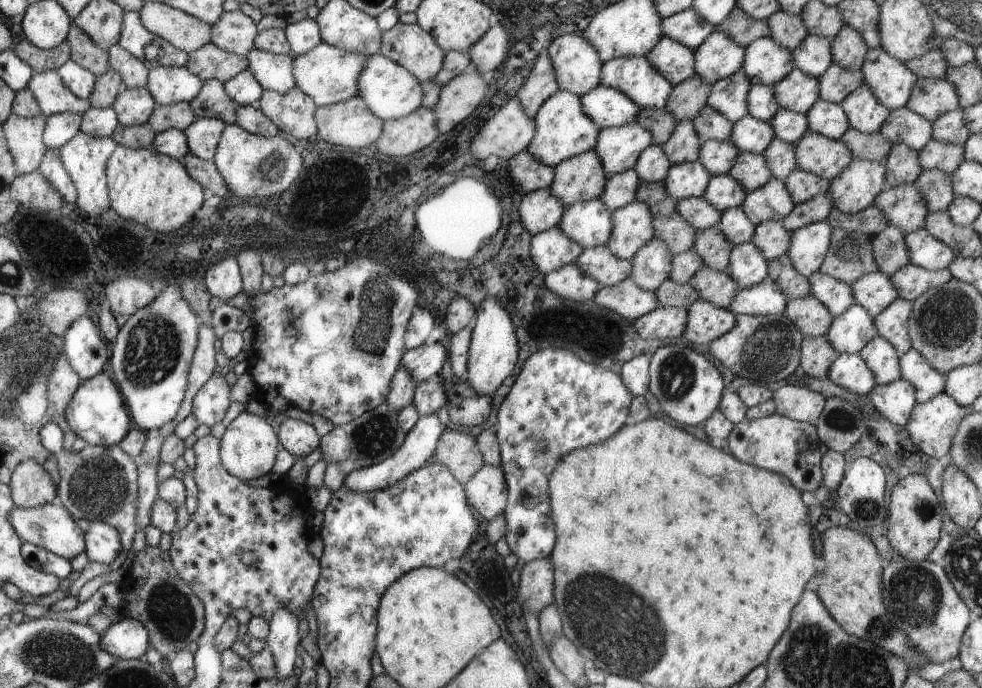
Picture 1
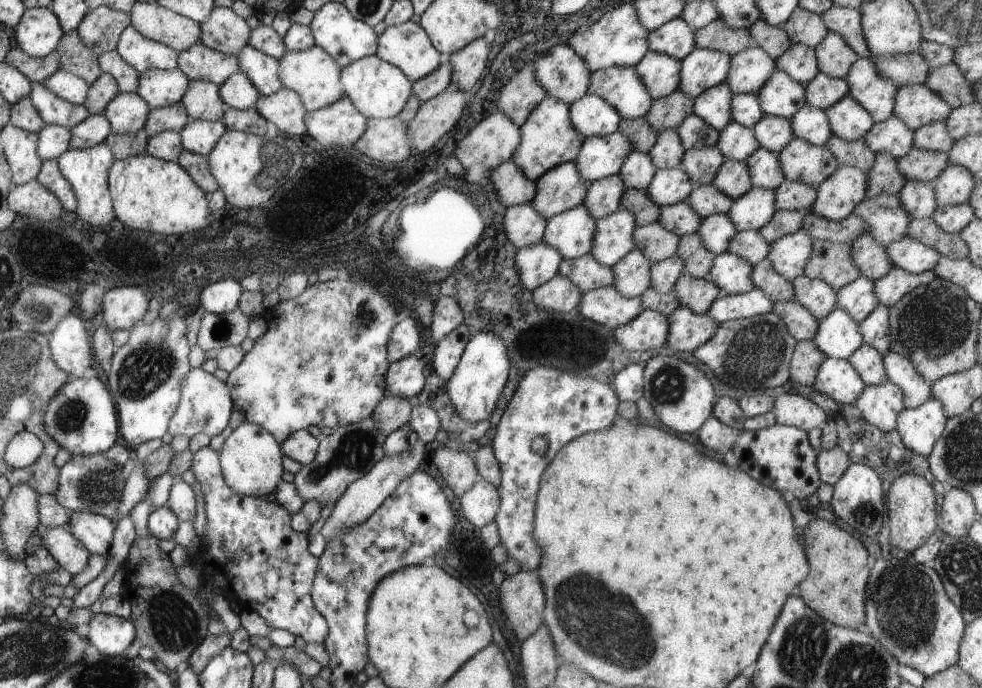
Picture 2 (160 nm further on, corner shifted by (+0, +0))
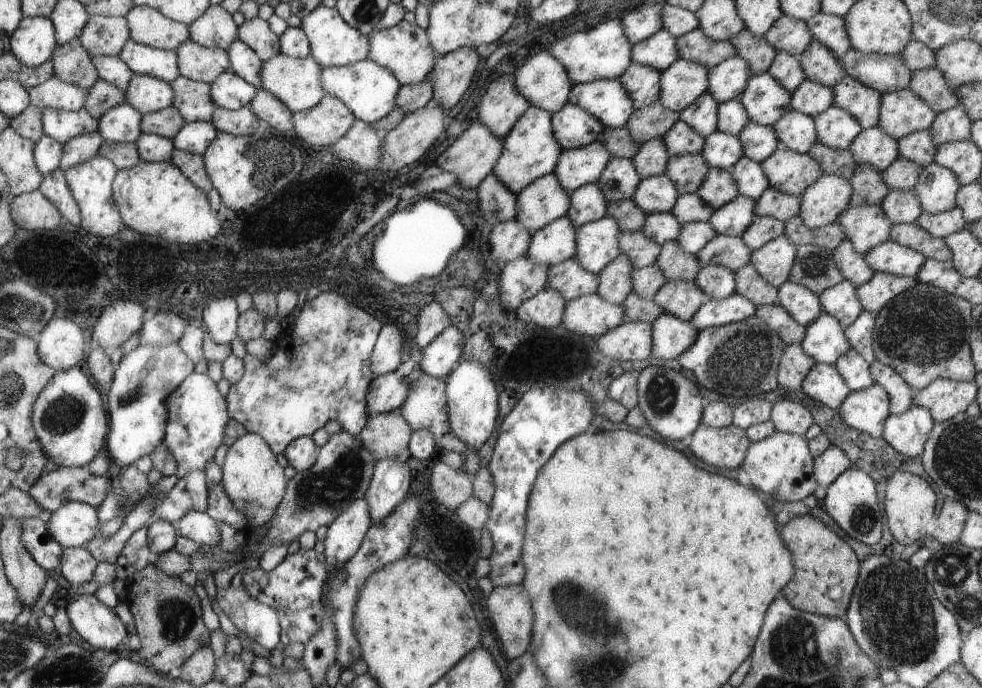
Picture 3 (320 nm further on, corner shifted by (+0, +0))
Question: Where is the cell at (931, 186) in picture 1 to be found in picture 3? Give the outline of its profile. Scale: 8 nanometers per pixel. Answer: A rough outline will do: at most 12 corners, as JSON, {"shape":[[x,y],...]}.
{"shape":[[892,190],[879,206],[894,225],[923,212],[913,190]]}

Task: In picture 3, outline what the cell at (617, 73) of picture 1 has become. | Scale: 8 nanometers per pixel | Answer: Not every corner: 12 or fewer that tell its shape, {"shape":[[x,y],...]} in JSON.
{"shape":[[618,78],[574,85],[570,103],[606,129],[626,127],[635,111]]}

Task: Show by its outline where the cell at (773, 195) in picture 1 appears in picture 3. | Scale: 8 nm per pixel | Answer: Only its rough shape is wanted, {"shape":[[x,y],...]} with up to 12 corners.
{"shape":[[740,194],[708,222],[718,235],[741,236],[756,200]]}

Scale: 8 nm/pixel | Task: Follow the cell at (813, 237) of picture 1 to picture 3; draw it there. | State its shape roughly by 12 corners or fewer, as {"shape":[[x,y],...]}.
{"shape":[[780,236],[752,251],[750,264],[778,287],[790,278],[798,246]]}

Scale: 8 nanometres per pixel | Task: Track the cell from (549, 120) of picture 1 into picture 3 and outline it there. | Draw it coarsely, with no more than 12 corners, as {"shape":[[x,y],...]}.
{"shape":[[531,105],[493,174],[514,194],[554,173],[564,148]]}

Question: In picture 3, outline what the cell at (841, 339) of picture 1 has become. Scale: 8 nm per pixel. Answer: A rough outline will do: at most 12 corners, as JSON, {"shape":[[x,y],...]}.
{"shape":[[822,313],[806,327],[802,348],[834,365],[852,349],[838,318]]}

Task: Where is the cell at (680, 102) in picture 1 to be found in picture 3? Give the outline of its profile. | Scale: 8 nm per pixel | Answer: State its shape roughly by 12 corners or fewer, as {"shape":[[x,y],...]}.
{"shape":[[660,102],[632,112],[625,128],[642,145],[679,121]]}

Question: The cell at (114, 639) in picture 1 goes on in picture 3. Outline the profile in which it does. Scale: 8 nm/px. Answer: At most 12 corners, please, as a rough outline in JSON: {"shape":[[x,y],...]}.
{"shape":[[94,595],[62,597],[72,628],[94,651],[111,652],[127,629]]}

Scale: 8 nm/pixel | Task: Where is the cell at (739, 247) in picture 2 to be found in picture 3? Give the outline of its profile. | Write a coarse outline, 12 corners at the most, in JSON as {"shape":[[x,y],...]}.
{"shape":[[720,234],[695,256],[736,273],[752,250],[741,236]]}

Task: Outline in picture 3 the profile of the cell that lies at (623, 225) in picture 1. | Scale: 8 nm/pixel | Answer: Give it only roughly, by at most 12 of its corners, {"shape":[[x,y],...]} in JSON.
{"shape":[[618,222],[578,227],[573,258],[600,274],[622,254]]}

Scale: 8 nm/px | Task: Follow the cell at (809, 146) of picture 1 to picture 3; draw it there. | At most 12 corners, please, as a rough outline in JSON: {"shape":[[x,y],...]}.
{"shape":[[782,142],[761,164],[770,187],[801,196],[823,174]]}

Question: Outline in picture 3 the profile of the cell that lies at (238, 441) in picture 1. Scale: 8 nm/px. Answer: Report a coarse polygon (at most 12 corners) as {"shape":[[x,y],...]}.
{"shape":[[246,432],[221,482],[254,531],[277,514],[286,476],[269,443]]}

